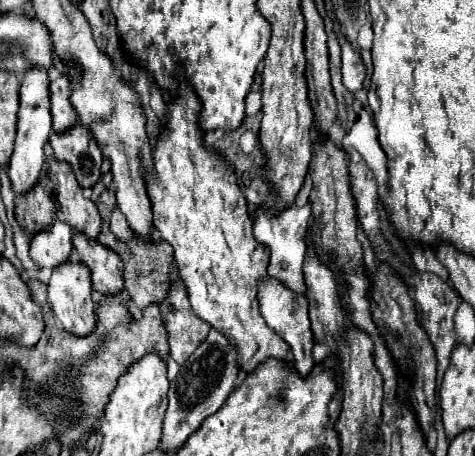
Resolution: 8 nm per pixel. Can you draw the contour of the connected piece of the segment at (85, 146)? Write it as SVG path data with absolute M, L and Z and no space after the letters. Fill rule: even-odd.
M76 123L68 133L50 133L50 145L54 147L56 159L72 165L78 183L84 189L92 187L100 179L100 145L92 141L92 133L88 133L84 125Z

